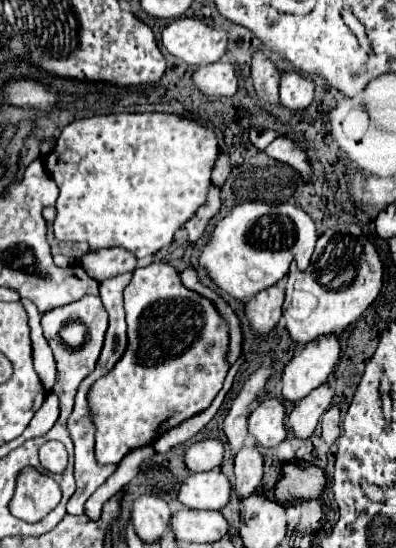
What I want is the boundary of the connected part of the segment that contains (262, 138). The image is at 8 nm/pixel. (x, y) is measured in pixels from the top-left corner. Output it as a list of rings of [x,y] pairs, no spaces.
[[[251,130],[251,132],[249,132],[249,140],[251,140],[253,146],[257,146],[259,150],[265,150],[267,144],[273,142],[277,136],[279,136],[279,134],[277,134],[277,132],[271,132],[271,130],[265,130],[265,132],[255,132],[255,130]]]

